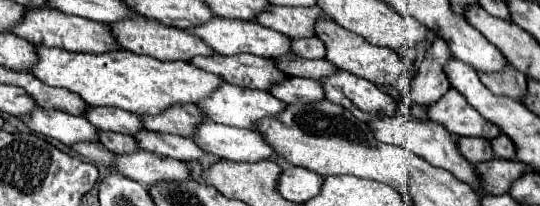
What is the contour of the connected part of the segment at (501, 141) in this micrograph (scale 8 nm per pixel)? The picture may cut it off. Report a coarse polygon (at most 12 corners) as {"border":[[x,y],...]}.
{"border":[[506,134],[492,138],[492,150],[496,158],[514,160],[516,148]]}

